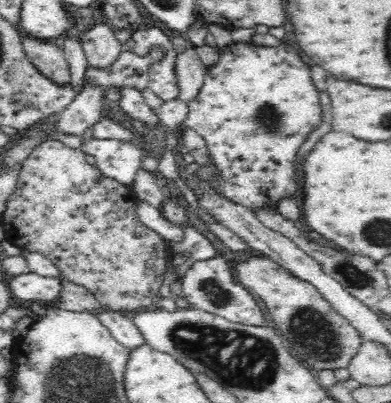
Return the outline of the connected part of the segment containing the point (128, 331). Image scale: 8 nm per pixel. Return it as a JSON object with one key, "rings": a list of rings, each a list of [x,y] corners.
{"rings":[[[115,310],[99,313],[98,318],[109,328],[113,337],[127,349],[134,350],[147,344],[143,332],[135,325],[131,314]]]}

